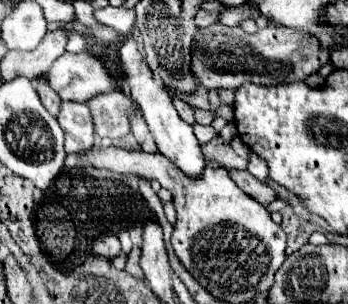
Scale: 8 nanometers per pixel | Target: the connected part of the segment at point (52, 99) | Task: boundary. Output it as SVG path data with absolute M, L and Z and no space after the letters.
M39 76L39 78L35 78L33 82L35 82L35 90L37 90L37 94L39 94L43 106L55 116L57 110L59 110L59 102L61 102L61 98L55 94L55 90L51 90L51 86L45 82L45 78Z

